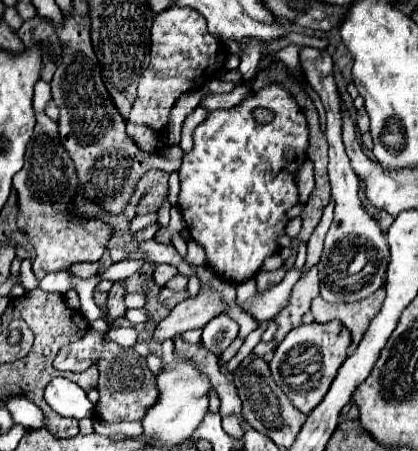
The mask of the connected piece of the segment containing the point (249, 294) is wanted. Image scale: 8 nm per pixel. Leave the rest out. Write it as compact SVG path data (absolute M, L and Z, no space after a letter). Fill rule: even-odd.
M290 269L286 273L286 277L278 285L274 285L268 291L264 291L262 295L258 295L254 279L252 281L246 281L244 285L236 285L238 305L246 313L250 313L258 323L268 321L268 319L274 319L274 315L288 303L290 289L300 279L300 275L302 275L302 269Z

